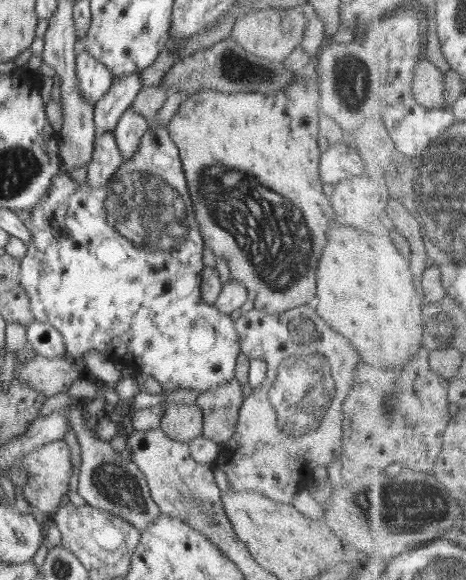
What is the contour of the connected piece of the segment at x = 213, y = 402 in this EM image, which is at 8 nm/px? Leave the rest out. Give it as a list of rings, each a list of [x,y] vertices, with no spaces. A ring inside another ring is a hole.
[[[235,379],[199,394],[196,403],[203,412],[202,435],[219,445],[229,442],[243,400],[242,385]]]

